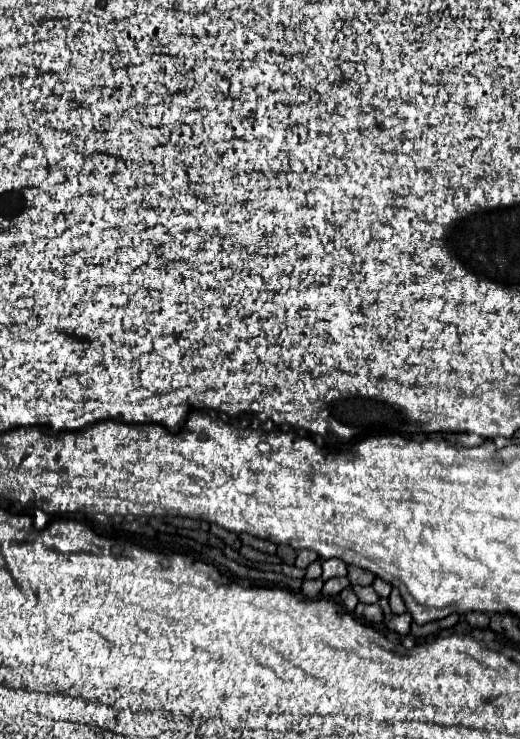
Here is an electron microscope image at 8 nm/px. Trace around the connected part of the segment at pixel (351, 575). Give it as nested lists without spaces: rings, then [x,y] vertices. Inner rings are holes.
[[[348,566],[348,580],[350,584],[358,584],[358,586],[370,586],[374,580],[374,574],[358,568],[358,566]]]

